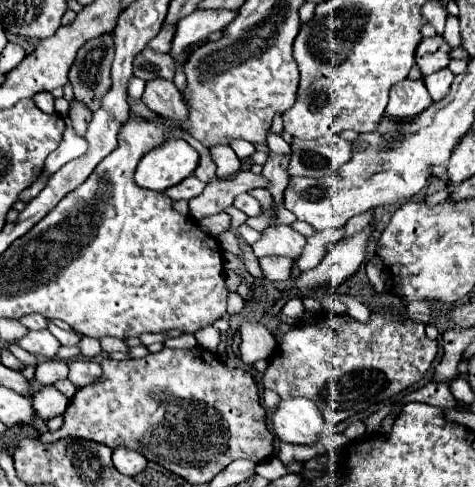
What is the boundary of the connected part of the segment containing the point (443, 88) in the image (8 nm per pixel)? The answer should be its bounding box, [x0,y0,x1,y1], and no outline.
[425,68,453,102]

